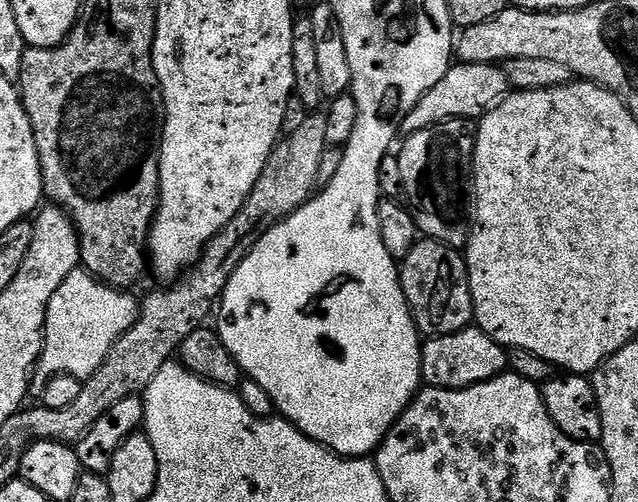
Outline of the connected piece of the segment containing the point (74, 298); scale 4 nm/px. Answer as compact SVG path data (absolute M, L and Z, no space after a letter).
M83 267L73 270L66 282L58 286L54 298L50 298L50 306L46 310L46 322L44 323L44 349L40 355L40 363L36 366L36 371L32 373L31 395L36 398L43 397L44 385L55 376L72 376L78 381L89 380L94 373L104 364L104 359L108 351L112 349L112 344L126 330L130 330L136 322L138 315L138 300L132 297L133 293L119 288L110 288L96 277L84 271Z

